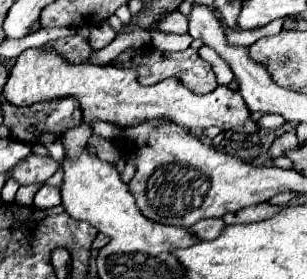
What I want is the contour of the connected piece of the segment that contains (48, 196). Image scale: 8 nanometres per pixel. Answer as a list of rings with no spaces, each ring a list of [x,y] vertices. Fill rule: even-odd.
[[[43,184],[39,188],[39,192],[35,194],[35,206],[37,208],[51,208],[51,206],[59,206],[61,204],[61,192],[55,186]]]

